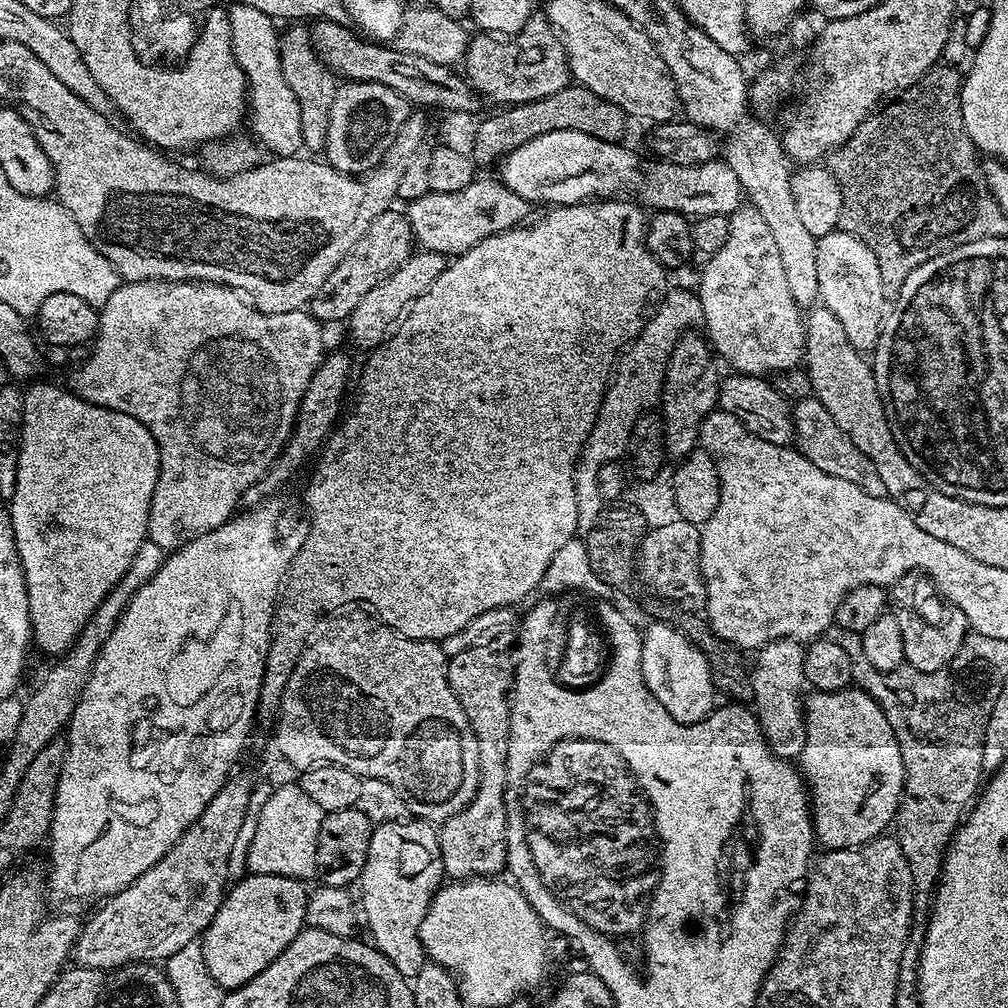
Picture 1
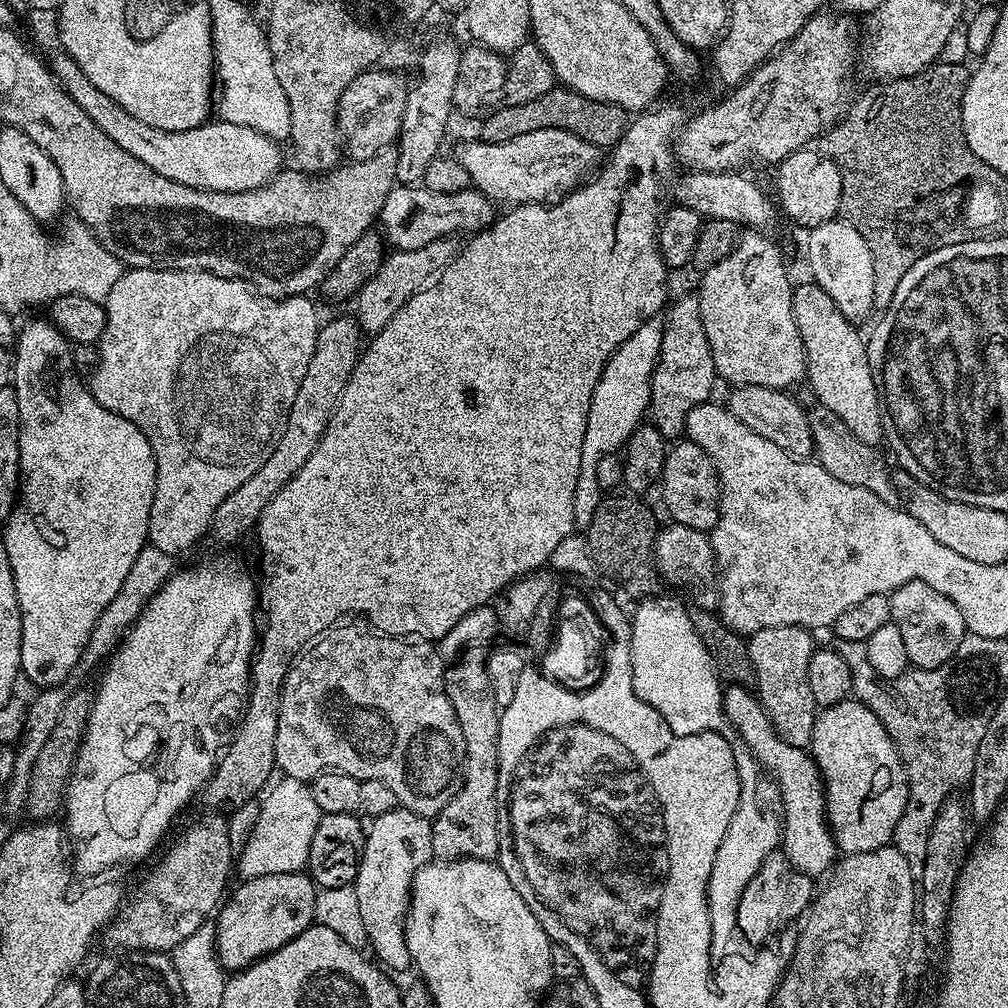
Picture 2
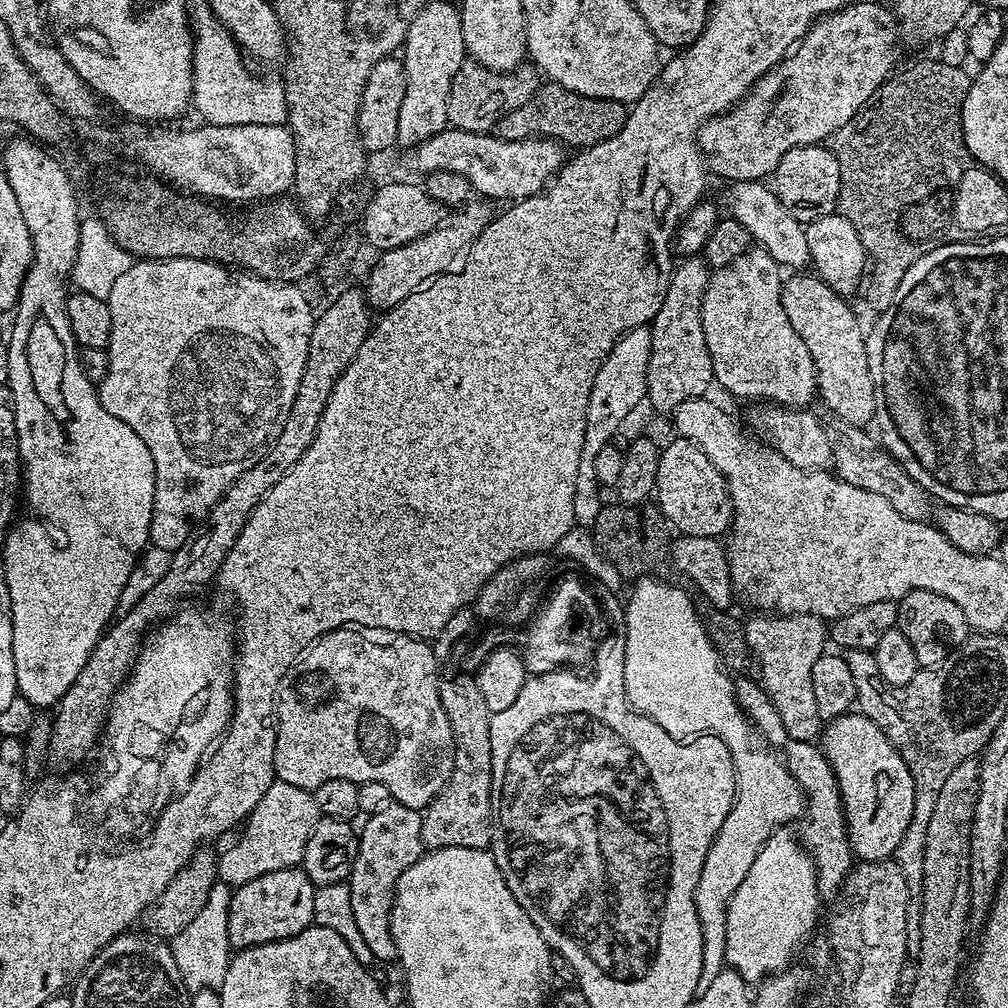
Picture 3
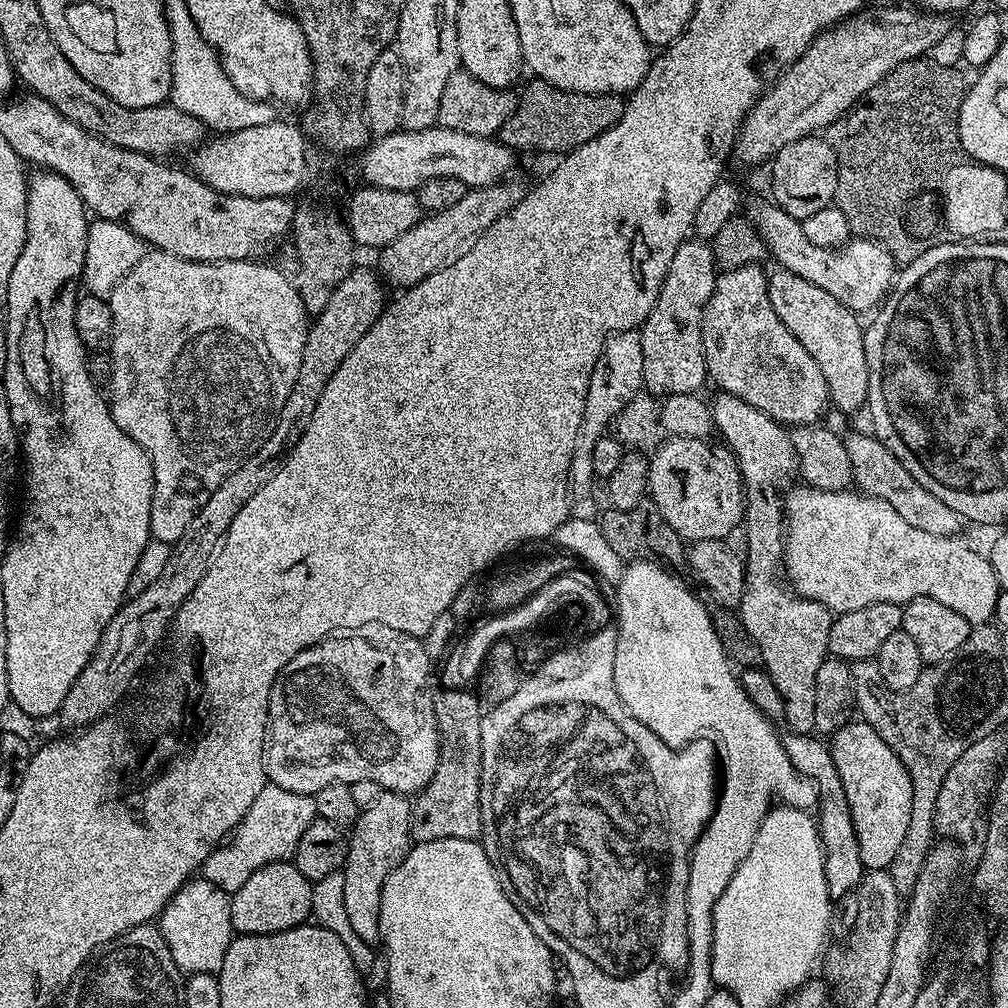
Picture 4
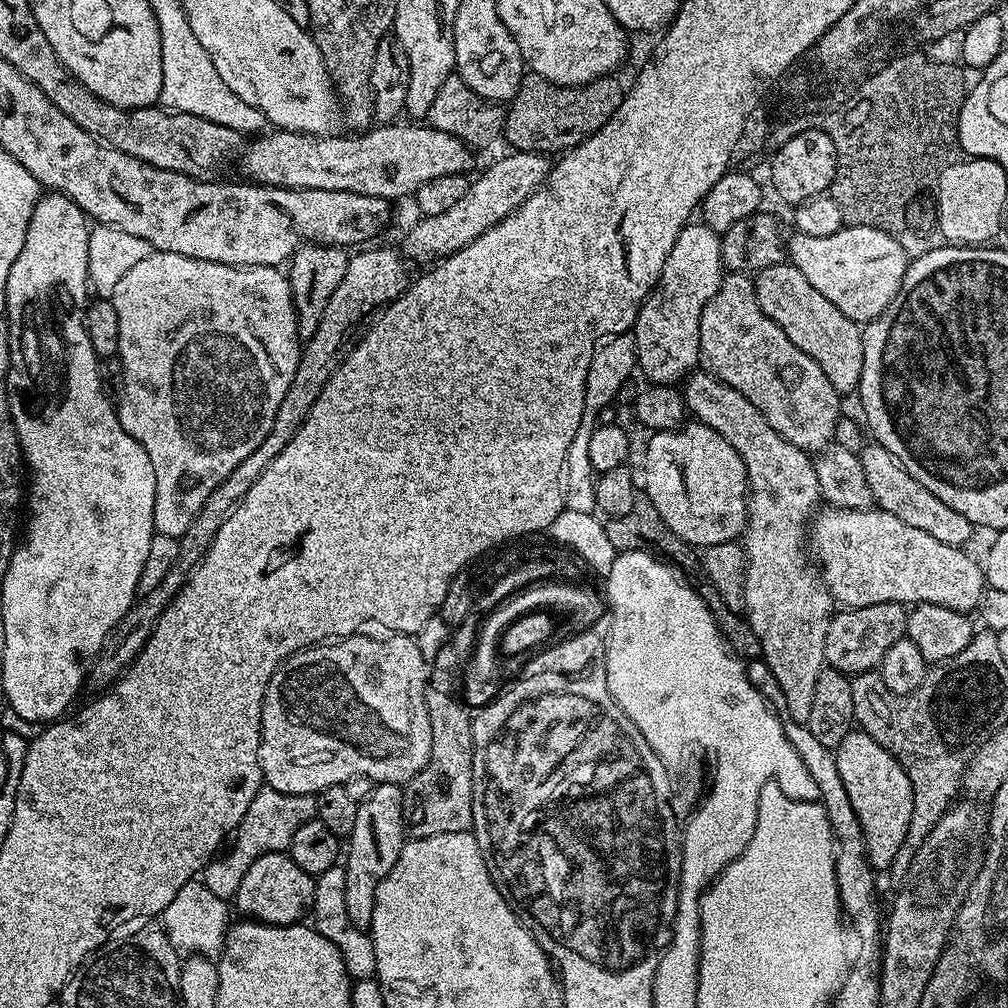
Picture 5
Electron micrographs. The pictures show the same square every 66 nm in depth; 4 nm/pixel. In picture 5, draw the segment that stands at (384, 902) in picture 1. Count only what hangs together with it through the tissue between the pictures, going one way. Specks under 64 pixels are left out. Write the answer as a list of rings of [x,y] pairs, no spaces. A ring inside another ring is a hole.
[[[376,784],[371,794],[356,805],[358,818],[346,844],[346,914],[354,926],[372,927],[374,894],[386,874],[398,862],[398,854],[406,843],[406,792],[399,784]],[[349,843],[349,844],[348,844]]]

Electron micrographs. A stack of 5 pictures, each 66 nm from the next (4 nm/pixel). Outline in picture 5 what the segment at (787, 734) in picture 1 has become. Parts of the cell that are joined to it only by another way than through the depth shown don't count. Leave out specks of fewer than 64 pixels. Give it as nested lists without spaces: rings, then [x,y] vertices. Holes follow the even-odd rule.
[[[707,370],[693,371],[683,381],[682,395],[685,409],[691,415],[693,412],[696,415],[693,417],[699,423],[710,426],[710,430],[718,430],[718,434],[722,434],[722,438],[726,438],[726,442],[738,450],[746,466],[748,521],[744,527],[742,547],[748,559],[748,569],[744,587],[744,612],[748,624],[761,642],[761,657],[770,666],[770,670],[774,670],[778,686],[782,686],[782,694],[786,697],[783,711],[789,716],[787,719],[792,719],[791,723],[796,726],[807,725],[810,705],[814,702],[814,682],[818,682],[818,674],[826,666],[826,630],[830,630],[834,615],[833,598],[824,584],[824,577],[810,563],[810,552],[806,547],[810,536],[810,521],[822,500],[813,457],[794,446],[794,442],[786,442],[786,438],[782,438],[782,434],[778,434],[778,430],[774,430],[774,426],[762,418],[758,406],[746,402],[738,390],[726,386],[726,382]]]

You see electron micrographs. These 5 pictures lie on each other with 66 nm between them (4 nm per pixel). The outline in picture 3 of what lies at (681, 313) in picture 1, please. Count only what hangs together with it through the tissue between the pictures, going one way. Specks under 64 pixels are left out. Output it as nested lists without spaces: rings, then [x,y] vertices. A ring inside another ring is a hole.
[[[651,327],[635,328],[630,330],[624,336],[617,340],[615,346],[610,350],[610,354],[606,354],[606,362],[602,362],[602,366],[598,370],[598,374],[594,374],[594,390],[590,390],[590,398],[586,406],[586,434],[582,442],[582,458],[578,462],[578,482],[574,486],[574,518],[579,527],[591,529],[592,523],[598,518],[602,507],[602,499],[600,500],[600,492],[602,486],[596,480],[594,474],[594,457],[598,455],[598,450],[602,450],[602,446],[613,443],[616,431],[620,428],[620,423],[635,410],[641,403],[645,403],[648,387],[646,386],[646,370],[650,362],[650,338],[652,337]]]

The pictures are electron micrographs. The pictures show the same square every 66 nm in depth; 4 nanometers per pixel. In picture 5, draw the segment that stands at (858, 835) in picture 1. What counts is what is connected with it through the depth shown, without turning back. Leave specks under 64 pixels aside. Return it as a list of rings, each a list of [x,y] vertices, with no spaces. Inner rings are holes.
[[[848,732],[834,751],[838,774],[842,774],[842,786],[846,786],[850,806],[854,806],[854,814],[858,814],[858,822],[862,826],[868,862],[876,870],[891,869],[910,830],[910,814],[914,810],[910,778],[906,778],[904,767],[865,732]]]

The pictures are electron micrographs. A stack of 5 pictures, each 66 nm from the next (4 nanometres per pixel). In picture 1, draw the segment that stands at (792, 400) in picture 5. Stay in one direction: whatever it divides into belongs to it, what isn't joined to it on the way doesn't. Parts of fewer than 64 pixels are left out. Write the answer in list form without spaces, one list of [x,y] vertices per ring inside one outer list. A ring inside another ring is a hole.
[[[741,206],[728,216],[726,242],[722,242],[722,250],[718,250],[718,254],[704,263],[701,272],[704,273],[700,276],[698,295],[704,315],[702,328],[705,328],[703,331],[715,355],[732,367],[729,369],[745,376],[768,378],[771,372],[788,372],[796,363],[799,365],[803,361],[806,324],[802,319],[802,308],[796,303],[794,294],[790,294],[786,266],[782,266],[774,234],[758,209]]]

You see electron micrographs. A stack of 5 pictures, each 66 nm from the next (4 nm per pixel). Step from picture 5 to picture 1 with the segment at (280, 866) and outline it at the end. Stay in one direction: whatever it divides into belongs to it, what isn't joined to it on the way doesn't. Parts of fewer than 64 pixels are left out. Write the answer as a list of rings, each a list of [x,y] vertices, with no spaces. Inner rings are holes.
[[[248,874],[244,879],[235,881],[227,889],[224,901],[220,904],[218,914],[210,922],[210,926],[204,931],[200,940],[202,946],[202,958],[206,958],[206,970],[210,970],[210,978],[218,982],[218,986],[225,990],[240,988],[250,978],[262,974],[294,938],[304,931],[306,925],[306,902],[308,901],[309,889],[305,881],[295,880],[289,876],[275,876],[274,874]]]

